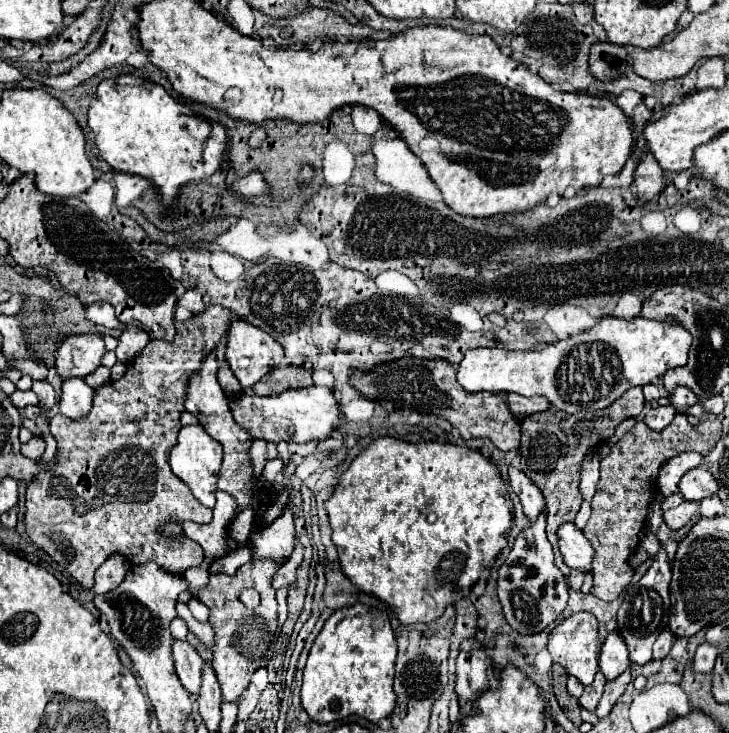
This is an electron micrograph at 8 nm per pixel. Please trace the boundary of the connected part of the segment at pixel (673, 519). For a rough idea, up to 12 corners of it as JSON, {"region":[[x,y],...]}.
{"region":[[684,500],[664,512],[664,522],[678,530],[688,524],[698,504]]}

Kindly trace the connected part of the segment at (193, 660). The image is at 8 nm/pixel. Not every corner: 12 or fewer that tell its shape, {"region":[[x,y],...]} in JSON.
{"region":[[190,642],[172,644],[174,666],[190,694],[200,690],[202,658]]}

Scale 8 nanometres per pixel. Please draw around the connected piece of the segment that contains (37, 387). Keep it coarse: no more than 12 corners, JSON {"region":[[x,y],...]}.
{"region":[[46,380],[34,382],[32,390],[42,408],[56,404],[56,392]]}

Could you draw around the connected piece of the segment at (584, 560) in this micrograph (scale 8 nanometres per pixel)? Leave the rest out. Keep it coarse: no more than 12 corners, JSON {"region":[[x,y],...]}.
{"region":[[572,522],[558,528],[562,558],[590,572],[594,548]]}

